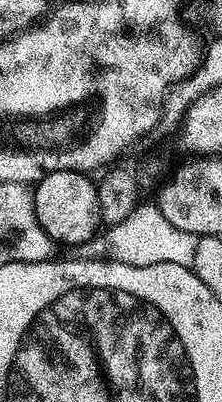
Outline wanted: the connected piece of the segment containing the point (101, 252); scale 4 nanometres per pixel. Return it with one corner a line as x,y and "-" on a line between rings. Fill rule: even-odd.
144,203
127,218
125,222
106,227
83,241
77,248
65,254
68,261
94,262
110,261
123,264
131,264
135,267
146,267
147,264
173,263
180,266
192,267
197,247
198,235
183,233
152,203

